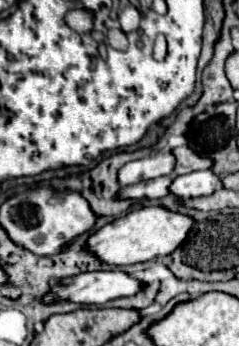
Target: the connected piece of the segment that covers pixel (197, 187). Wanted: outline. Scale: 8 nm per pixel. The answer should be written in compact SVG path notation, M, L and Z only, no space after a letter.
M194 171L188 175L178 175L172 179L168 191L176 197L202 197L202 195L210 195L216 191L220 183L220 177L216 177L212 171Z

